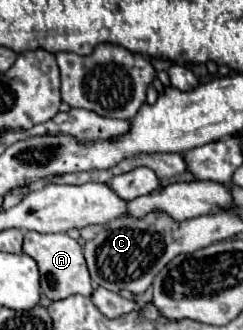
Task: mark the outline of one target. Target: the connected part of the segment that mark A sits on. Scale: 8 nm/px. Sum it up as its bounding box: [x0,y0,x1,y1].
[24,231,92,303]

